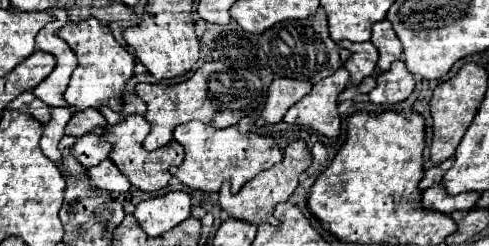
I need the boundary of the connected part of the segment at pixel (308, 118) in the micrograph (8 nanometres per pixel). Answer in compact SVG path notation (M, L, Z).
M345 68L335 70L335 74L315 84L313 90L307 96L303 96L303 100L295 102L287 110L283 122L307 126L327 138L335 138L341 132L341 118L337 114L337 96L345 90L347 80L349 72Z

